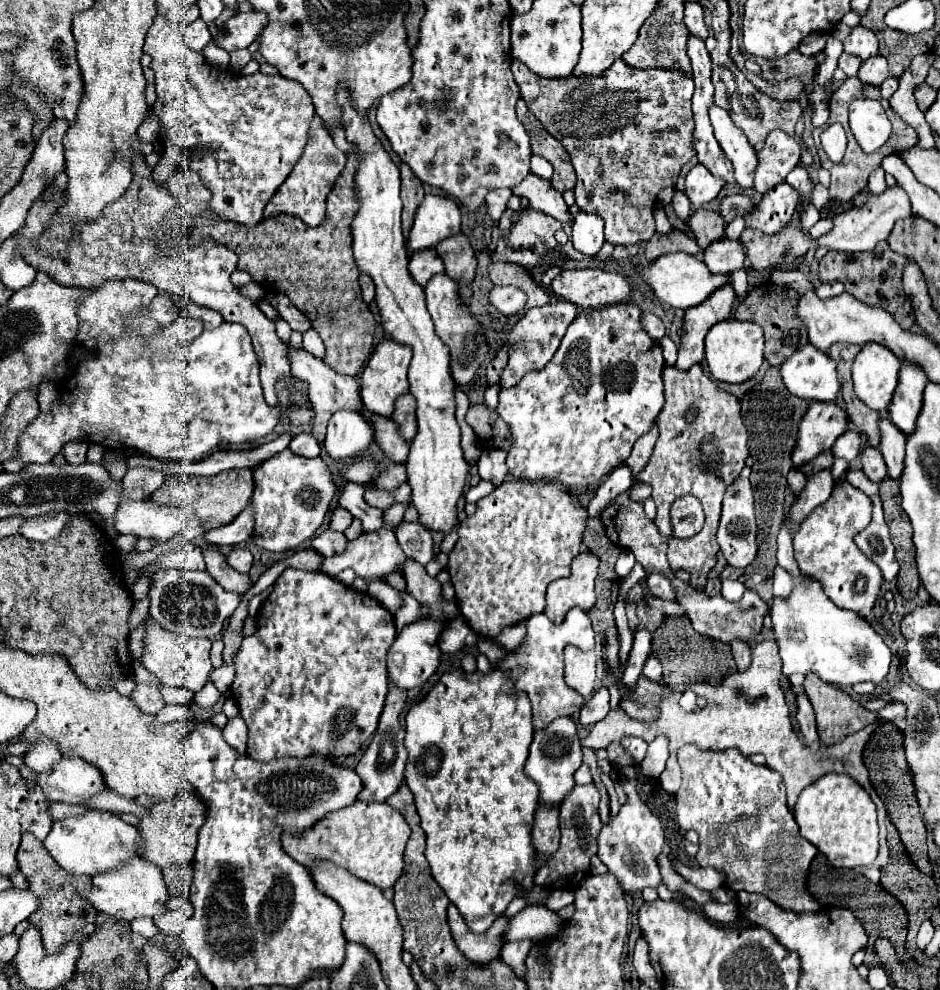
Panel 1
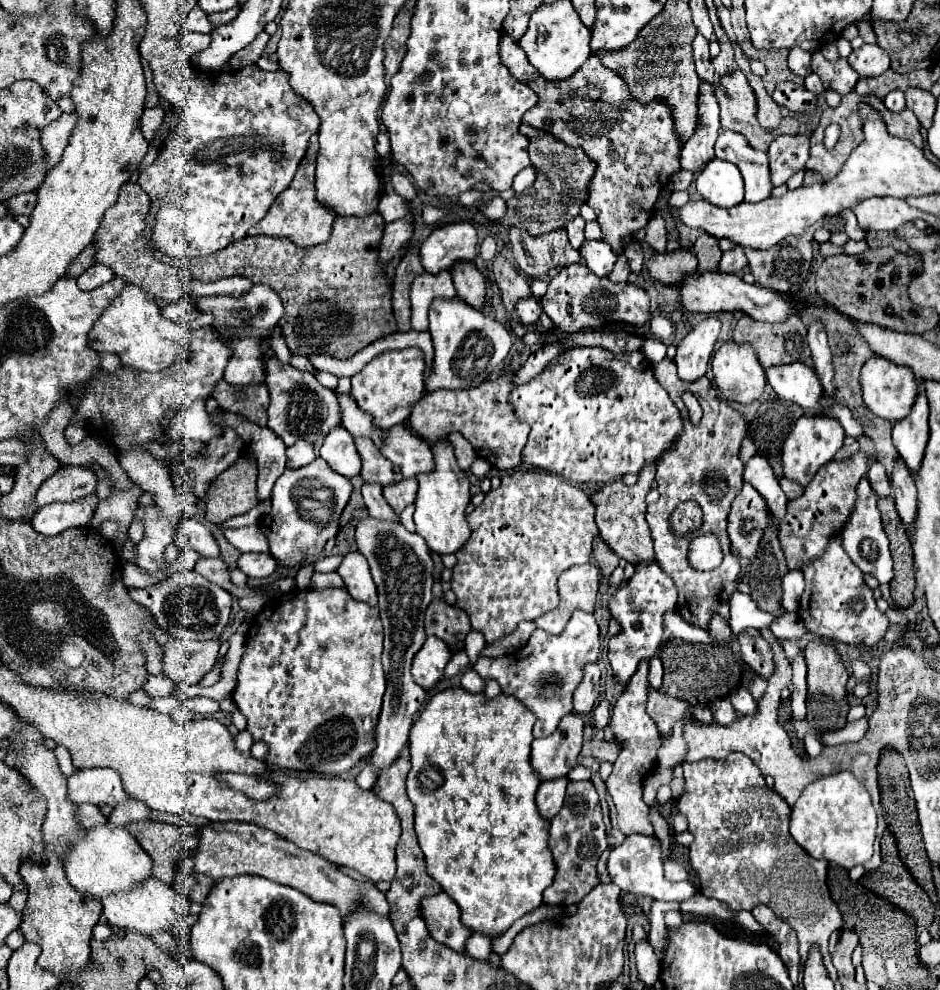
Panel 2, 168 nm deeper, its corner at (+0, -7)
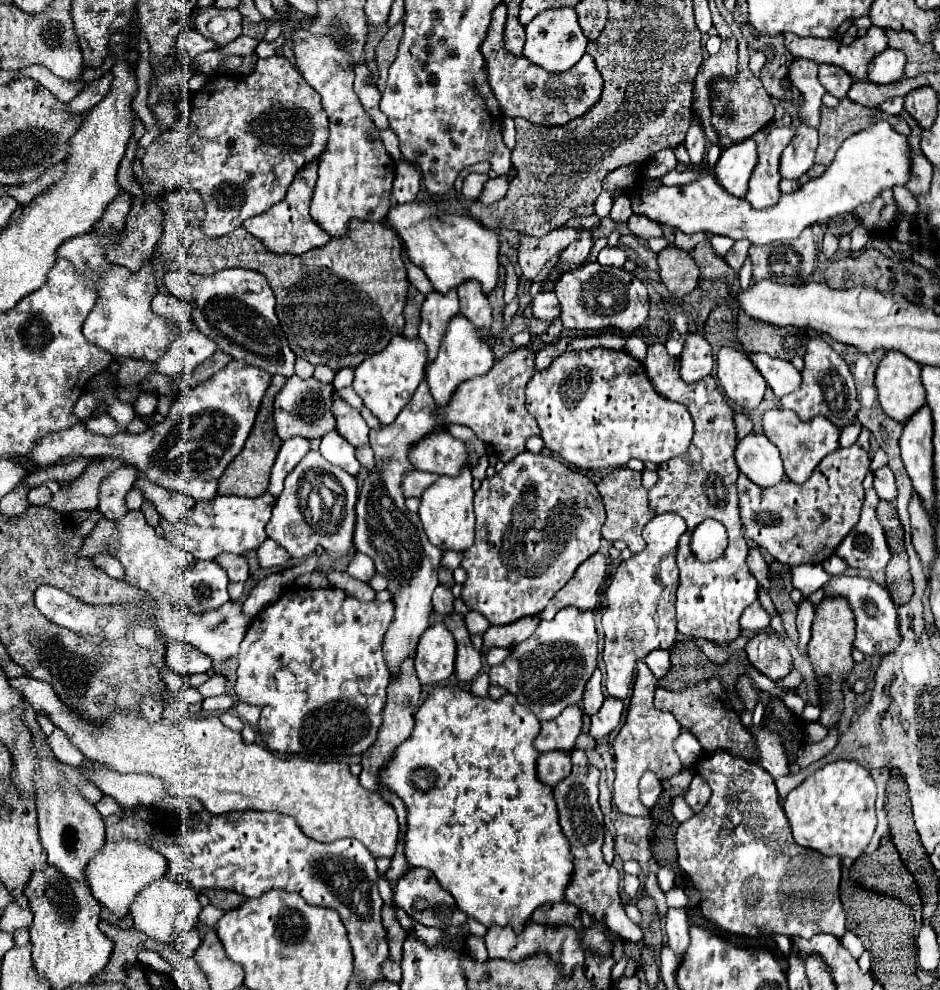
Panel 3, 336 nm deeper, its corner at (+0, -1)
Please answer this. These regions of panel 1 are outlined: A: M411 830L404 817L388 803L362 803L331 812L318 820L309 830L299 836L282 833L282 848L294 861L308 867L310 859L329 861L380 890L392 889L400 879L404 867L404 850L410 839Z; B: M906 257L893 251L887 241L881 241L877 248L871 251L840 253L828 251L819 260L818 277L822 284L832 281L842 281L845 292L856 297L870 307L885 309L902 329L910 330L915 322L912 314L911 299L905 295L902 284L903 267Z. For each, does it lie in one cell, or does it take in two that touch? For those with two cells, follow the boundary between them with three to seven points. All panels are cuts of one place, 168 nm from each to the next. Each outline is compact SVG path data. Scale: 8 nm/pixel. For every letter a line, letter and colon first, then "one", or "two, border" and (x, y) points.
A: one
B: one

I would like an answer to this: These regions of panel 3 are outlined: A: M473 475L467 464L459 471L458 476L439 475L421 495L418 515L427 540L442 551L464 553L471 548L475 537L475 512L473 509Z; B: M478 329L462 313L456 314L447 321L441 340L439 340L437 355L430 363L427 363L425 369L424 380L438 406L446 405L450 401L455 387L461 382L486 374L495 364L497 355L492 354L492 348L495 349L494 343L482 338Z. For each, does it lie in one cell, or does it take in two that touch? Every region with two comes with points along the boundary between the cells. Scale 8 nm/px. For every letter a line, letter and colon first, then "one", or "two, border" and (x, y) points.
A: one
B: one

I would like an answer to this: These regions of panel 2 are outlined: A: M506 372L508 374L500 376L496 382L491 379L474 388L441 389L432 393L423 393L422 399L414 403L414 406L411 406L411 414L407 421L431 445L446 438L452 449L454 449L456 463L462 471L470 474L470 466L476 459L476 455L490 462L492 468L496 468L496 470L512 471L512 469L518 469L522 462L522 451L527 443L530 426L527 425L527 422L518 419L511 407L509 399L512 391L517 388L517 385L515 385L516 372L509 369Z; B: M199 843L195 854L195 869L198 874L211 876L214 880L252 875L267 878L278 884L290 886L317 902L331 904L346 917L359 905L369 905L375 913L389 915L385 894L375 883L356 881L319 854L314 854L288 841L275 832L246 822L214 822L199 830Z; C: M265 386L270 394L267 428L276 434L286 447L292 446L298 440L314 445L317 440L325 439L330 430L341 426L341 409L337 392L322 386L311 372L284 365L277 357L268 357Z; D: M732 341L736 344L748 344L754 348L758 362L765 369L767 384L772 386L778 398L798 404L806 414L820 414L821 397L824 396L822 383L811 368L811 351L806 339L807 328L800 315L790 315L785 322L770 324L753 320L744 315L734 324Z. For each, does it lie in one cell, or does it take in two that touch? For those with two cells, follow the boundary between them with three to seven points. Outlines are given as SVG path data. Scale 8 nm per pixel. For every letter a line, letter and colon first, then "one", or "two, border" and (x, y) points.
A: two, border (446, 437), (451, 431), (457, 431), (470, 444), (476, 454)
B: one
C: one
D: two, border (810, 367), (800, 361), (793, 361), (764, 368)

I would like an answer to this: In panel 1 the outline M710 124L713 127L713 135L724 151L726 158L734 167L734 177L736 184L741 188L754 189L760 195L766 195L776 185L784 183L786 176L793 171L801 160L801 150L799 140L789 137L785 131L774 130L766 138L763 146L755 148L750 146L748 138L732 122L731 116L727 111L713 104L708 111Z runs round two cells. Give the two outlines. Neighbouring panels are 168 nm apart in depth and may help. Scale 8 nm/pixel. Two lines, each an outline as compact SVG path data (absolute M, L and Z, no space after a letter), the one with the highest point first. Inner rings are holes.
M713 104L708 111L713 135L734 167L736 184L741 188L753 187L754 170L757 167L757 148L750 146L748 138L732 122L727 111Z
M774 130L763 146L757 148L757 167L754 170L753 187L756 193L766 195L776 185L784 183L786 176L801 160L799 140L789 137L785 131Z

